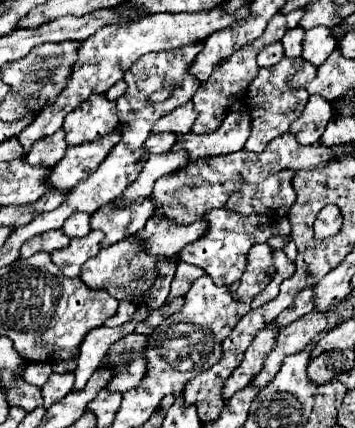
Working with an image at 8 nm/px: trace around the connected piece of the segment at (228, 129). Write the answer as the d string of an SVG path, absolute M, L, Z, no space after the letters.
M235 102L227 112L223 124L211 134L185 134L179 140L185 142L185 150L189 150L189 158L203 156L221 156L235 150L241 150L251 132L251 114L241 104Z

